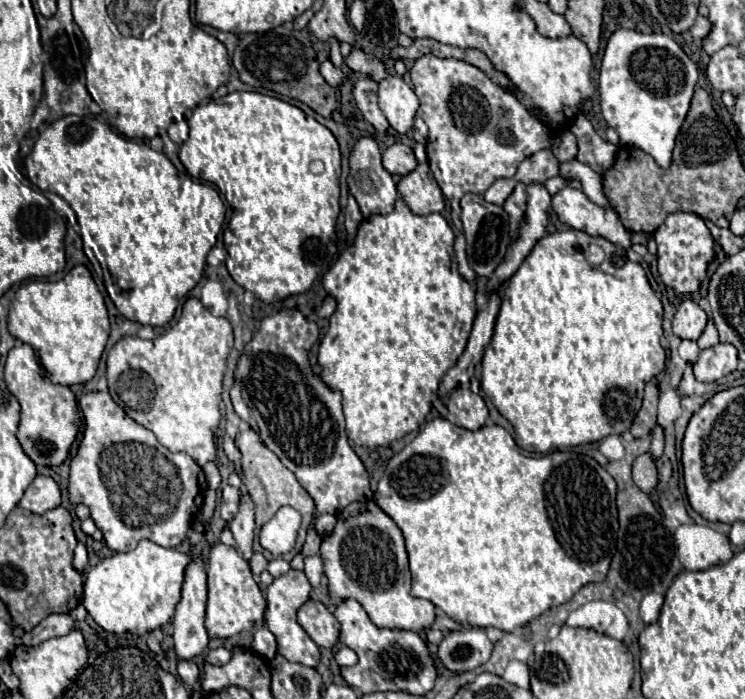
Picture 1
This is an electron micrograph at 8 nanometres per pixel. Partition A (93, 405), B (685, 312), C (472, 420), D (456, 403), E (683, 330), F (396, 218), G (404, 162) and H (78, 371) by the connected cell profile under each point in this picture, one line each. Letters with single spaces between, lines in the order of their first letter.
A
B E
C D
F
G
H

